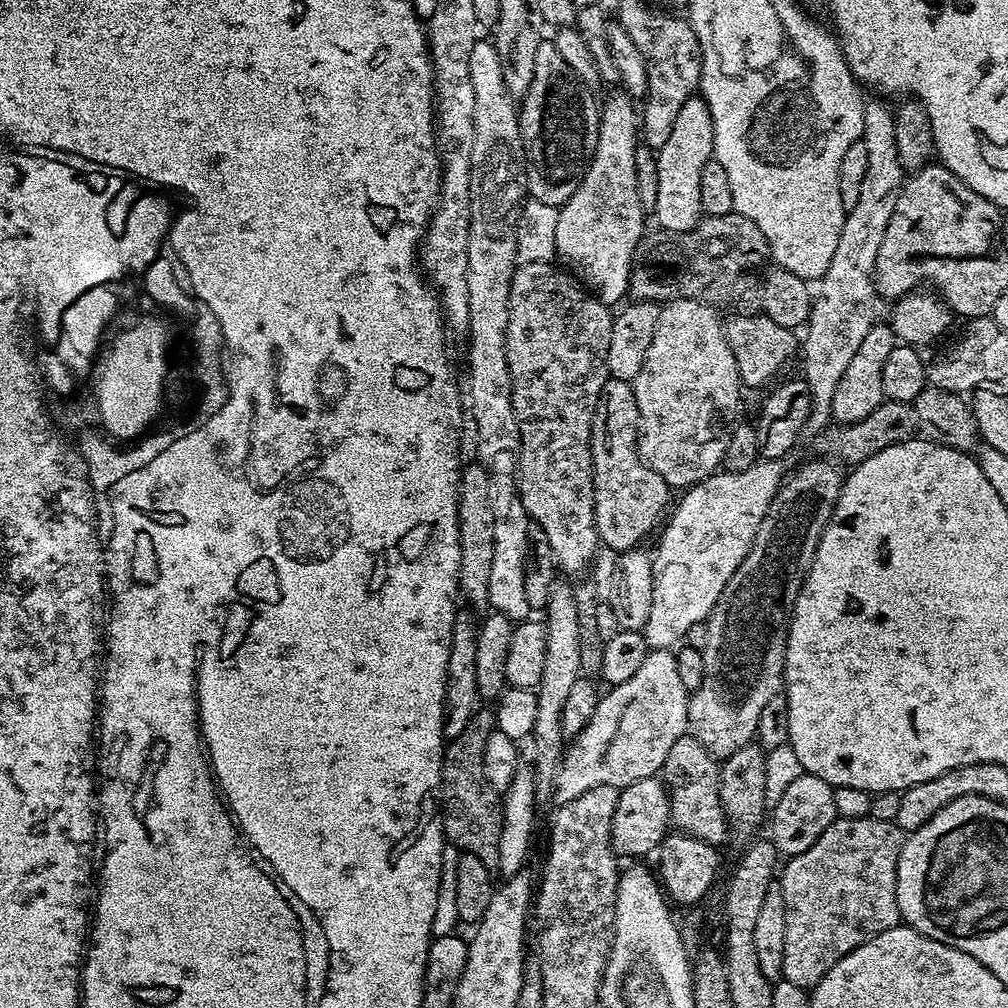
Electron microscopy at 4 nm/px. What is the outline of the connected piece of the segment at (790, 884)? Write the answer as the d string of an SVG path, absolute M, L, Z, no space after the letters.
M872 816L838 818L810 850L783 861L778 872L786 902L783 979L811 990L843 956L901 923L896 871L905 835L895 822L878 822Z

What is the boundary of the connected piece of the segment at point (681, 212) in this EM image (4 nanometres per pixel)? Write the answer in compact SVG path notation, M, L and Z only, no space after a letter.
M700 96L687 99L675 118L674 130L664 147L657 151L658 198L652 210L663 231L685 232L702 218L699 179L702 178L702 167L713 157L712 152L713 119L708 103Z

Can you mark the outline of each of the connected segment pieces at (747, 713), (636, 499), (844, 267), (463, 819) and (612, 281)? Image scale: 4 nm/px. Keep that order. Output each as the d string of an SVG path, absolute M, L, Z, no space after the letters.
M828 458L808 460L781 484L758 534L738 570L726 582L714 610L707 618L706 646L702 649L705 674L701 685L688 697L688 732L720 762L757 739L758 720L766 702L782 692L784 686L784 651L788 641L788 621L792 607L814 562L816 547L828 520L834 514L838 494L844 485L845 469Z
M614 379L603 384L591 426L592 481L595 486L595 526L601 545L615 553L633 551L669 507L672 490L660 474L646 466L637 450L640 429L632 385Z
M869 99L864 106L862 139L866 142L867 161L858 202L847 209L842 234L838 234L838 246L834 246L834 258L830 258L830 266L826 266L823 276L815 285L812 309L803 333L805 336L802 336L802 379L810 390L810 414L803 431L808 438L814 438L829 427L838 381L846 366L850 366L850 358L854 358L862 338L866 338L872 325L877 323L878 297L874 277L878 246L882 246L882 234L886 234L886 226L890 226L894 206L898 206L898 194L906 179L904 167L898 162L898 142L894 142L893 109L888 109L883 99L875 99Z
M477 710L472 714L472 720L458 734L458 738L447 741L440 775L440 790L438 793L438 815L440 825L444 827L444 838L447 843L460 849L461 852L474 854L474 858L482 858L486 865L495 865L498 858L498 838L502 838L502 822L504 821L504 806L501 793L493 792L492 787L486 782L484 769L484 747L486 738L496 727L496 718L491 711Z
M616 90L616 93L605 104L603 101L600 108L600 125L598 126L598 146L594 158L590 162L578 190L574 190L571 198L559 207L555 255L559 259L565 260L563 263L566 265L567 271L587 291L609 306L619 305L628 296L632 255L638 246L640 237L646 231L646 225L644 225L646 209L640 205L638 198L636 167L634 166L639 126L640 116L637 105L627 92Z

